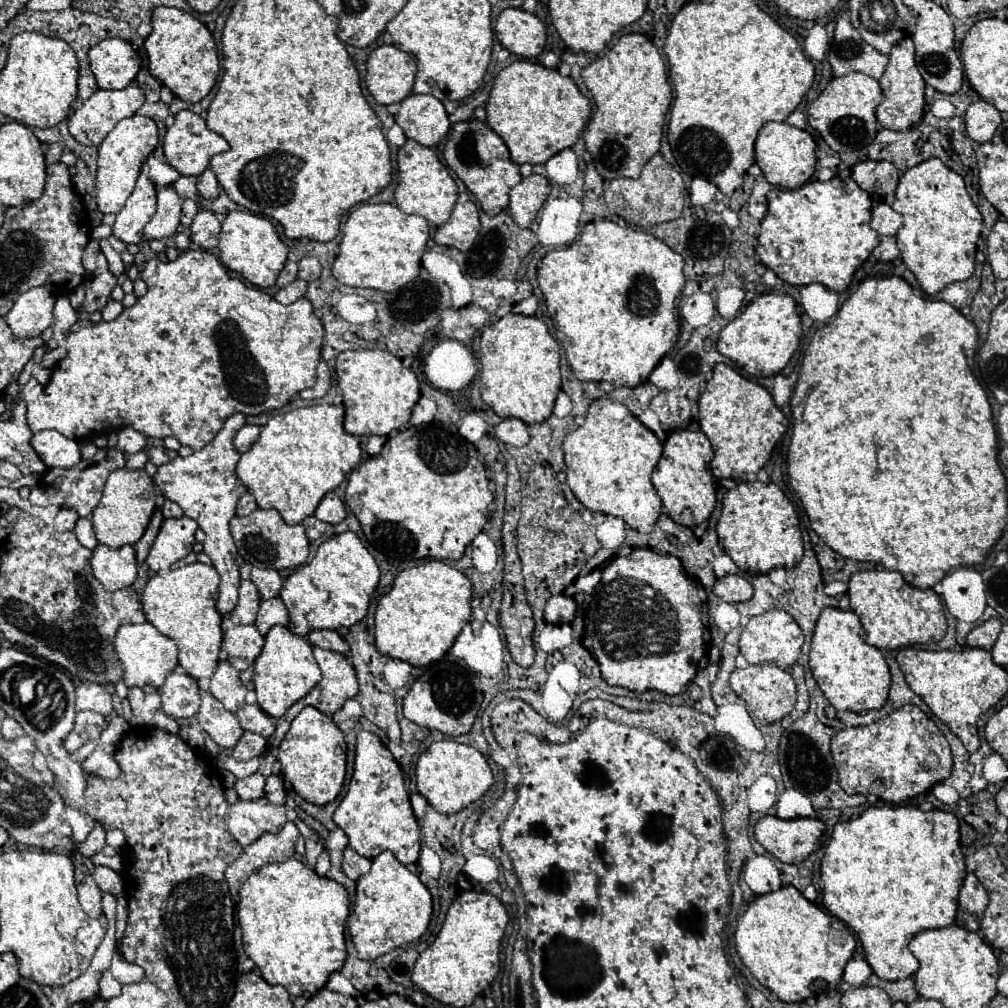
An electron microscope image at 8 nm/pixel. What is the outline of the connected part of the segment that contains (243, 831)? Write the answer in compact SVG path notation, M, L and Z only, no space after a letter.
M266 797L254 801L238 801L230 805L226 815L226 827L232 837L244 847L256 841L260 833L276 833L286 823L286 807L272 805Z

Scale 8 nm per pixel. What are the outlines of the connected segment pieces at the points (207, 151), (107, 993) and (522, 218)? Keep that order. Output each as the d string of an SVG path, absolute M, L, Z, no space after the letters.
M180 111L174 115L174 123L168 127L166 137L164 137L164 155L166 161L178 169L178 173L182 175L200 175L210 159L228 149L228 141L224 137L220 137L218 133L214 133L212 129L208 129L206 121L202 115L196 115L192 111Z
M104 971L104 973L102 973L102 977L100 977L100 991L98 991L98 999L108 1001L108 999L112 999L112 997L120 995L120 991L122 991L122 985L120 985L112 975L110 975L110 971Z
M532 173L530 177L524 177L520 185L516 185L510 191L510 211L516 223L520 227L528 227L536 219L548 195L550 195L550 181L546 175Z

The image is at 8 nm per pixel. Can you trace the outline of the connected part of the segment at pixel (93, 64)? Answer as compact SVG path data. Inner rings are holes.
M104 39L88 51L90 69L102 89L122 89L134 81L140 55L124 39Z

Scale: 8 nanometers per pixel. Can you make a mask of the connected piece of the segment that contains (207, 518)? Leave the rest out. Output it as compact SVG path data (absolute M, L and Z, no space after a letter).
M234 413L222 427L220 433L200 451L188 455L188 457L174 457L172 461L158 467L158 473L154 477L156 485L164 491L164 495L178 503L186 517L198 521L200 529L206 533L204 539L204 553L212 559L212 565L220 573L220 591L216 607L222 615L228 615L238 601L238 587L240 587L240 569L236 563L236 545L230 535L228 523L236 513L236 503L246 491L240 477L236 477L236 463L240 459L240 453L234 449L232 439L236 431L244 425L244 415Z

